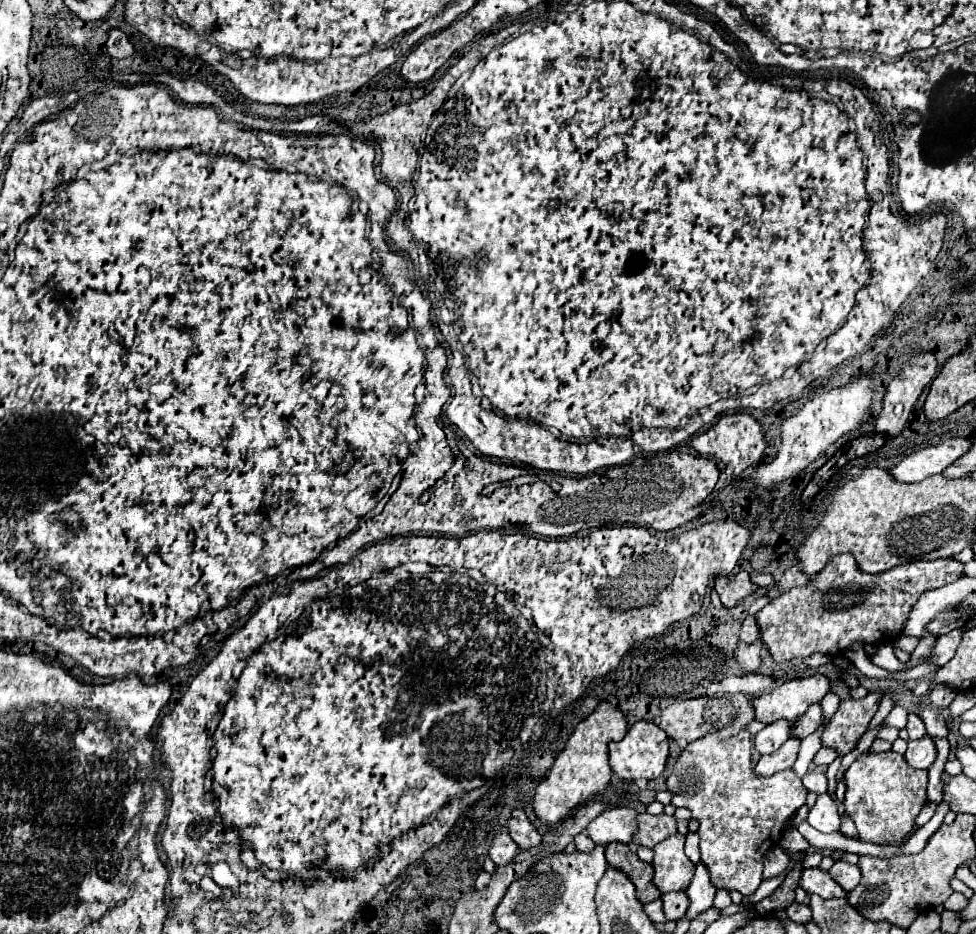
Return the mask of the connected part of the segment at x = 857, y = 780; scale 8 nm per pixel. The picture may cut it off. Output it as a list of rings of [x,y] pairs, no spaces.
[[[893,750],[889,752],[863,752],[845,770],[845,812],[853,818],[859,838],[863,842],[889,844],[901,840],[911,832],[915,816],[927,802],[927,770],[911,768],[905,758]]]

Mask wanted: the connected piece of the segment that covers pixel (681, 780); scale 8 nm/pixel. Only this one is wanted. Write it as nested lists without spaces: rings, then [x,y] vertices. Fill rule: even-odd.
[[[741,730],[725,740],[713,732],[687,744],[677,762],[665,770],[665,784],[667,790],[673,792],[671,804],[691,810],[691,816],[699,822],[701,862],[709,870],[711,884],[715,888],[739,890],[743,896],[749,896],[759,888],[765,852],[773,846],[773,842],[779,842],[791,816],[805,804],[807,796],[807,790],[793,768],[773,776],[755,774],[751,766],[751,736],[747,730]]]

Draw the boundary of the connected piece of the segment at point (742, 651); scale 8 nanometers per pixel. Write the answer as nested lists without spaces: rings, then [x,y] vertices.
[[[739,642],[739,646],[735,648],[733,656],[735,660],[739,662],[739,666],[747,672],[757,672],[759,670],[759,652],[761,652],[763,644],[761,642],[753,642],[753,644],[745,644],[745,642]]]

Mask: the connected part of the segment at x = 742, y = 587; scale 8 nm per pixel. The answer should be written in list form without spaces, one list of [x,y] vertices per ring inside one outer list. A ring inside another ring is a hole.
[[[737,572],[733,576],[721,576],[715,578],[715,592],[721,598],[721,604],[725,608],[733,608],[741,598],[753,594],[757,590],[757,586],[749,580],[747,572]]]

